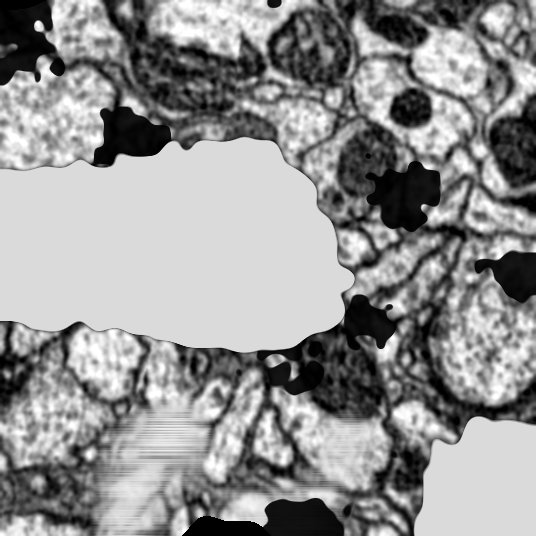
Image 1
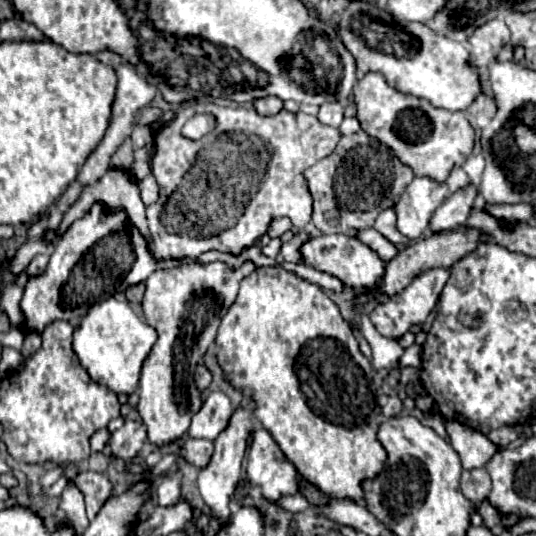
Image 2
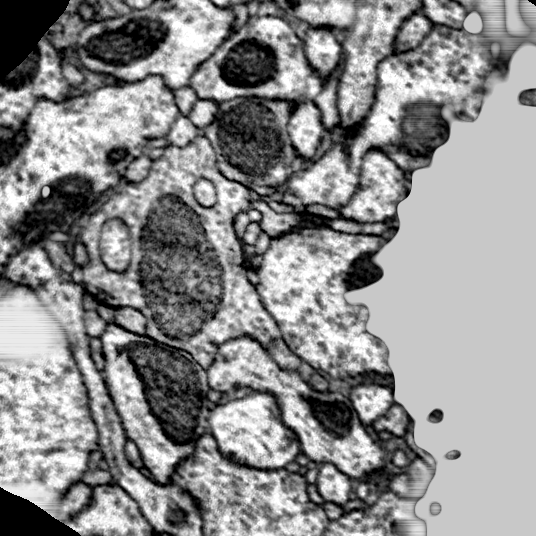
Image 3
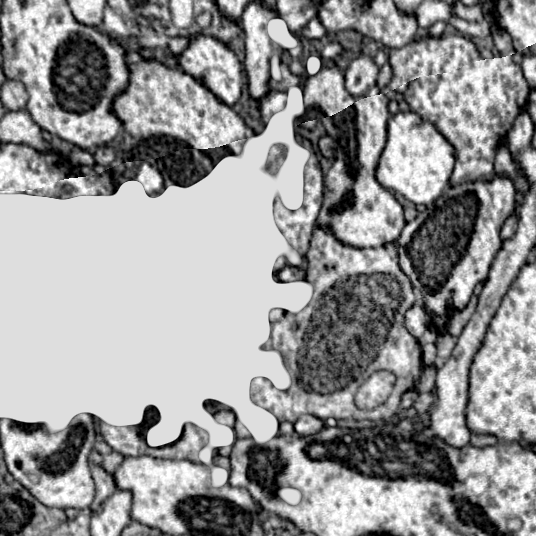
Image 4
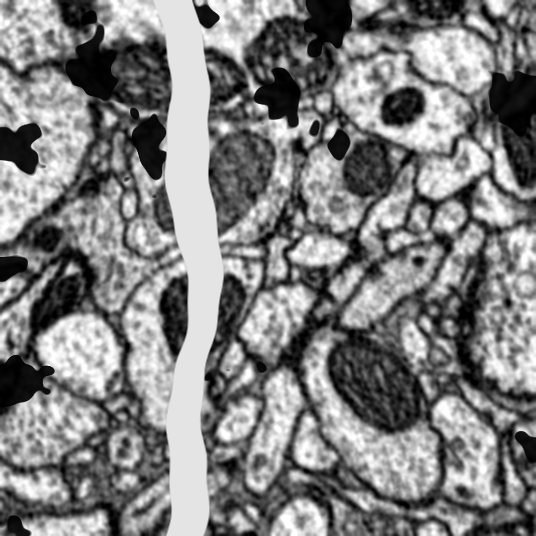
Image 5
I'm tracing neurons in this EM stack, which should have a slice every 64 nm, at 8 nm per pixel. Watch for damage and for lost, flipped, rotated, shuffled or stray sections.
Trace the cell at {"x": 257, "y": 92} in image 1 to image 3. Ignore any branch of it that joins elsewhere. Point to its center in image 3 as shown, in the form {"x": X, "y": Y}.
{"x": 138, "y": 170}

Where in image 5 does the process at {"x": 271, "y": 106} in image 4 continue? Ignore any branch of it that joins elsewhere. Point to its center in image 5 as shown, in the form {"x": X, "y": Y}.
{"x": 236, "y": 427}

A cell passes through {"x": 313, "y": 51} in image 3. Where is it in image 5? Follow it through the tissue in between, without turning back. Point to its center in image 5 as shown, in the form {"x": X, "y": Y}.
{"x": 453, "y": 215}

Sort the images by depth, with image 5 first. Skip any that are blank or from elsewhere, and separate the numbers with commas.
5, 1, 2, 4, 3

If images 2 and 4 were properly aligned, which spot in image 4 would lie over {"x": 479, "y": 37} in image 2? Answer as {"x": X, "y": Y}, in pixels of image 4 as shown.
{"x": 115, "y": 529}

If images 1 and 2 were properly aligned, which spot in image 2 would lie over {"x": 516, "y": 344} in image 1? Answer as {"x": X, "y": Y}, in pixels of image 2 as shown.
{"x": 513, "y": 358}

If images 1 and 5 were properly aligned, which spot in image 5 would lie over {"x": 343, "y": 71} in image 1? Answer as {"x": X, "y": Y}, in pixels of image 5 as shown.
{"x": 330, "y": 79}

